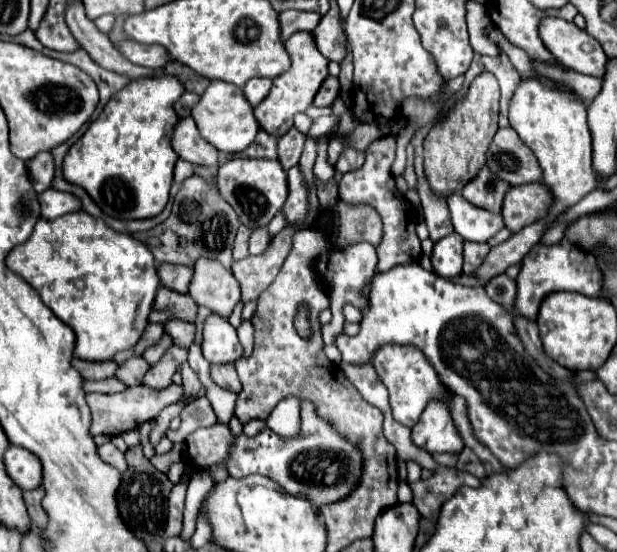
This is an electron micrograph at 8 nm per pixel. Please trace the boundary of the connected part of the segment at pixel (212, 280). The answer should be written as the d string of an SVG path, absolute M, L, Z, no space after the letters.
M200 257L194 265L188 295L196 301L196 305L208 307L222 317L230 317L232 309L240 301L240 283L230 269L220 265L220 261Z

